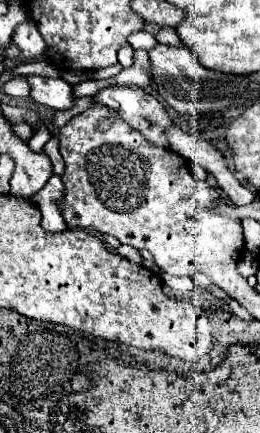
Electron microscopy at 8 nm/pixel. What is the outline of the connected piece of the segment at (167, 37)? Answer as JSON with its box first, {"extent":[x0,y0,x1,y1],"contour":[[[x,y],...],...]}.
{"extent":[155,28,183,46],"contour":[[[161,28],[161,30],[155,34],[155,38],[157,38],[157,42],[161,42],[161,44],[171,44],[171,46],[181,46],[181,44],[183,44],[181,38],[177,36],[177,32],[175,32],[173,28]]]}

